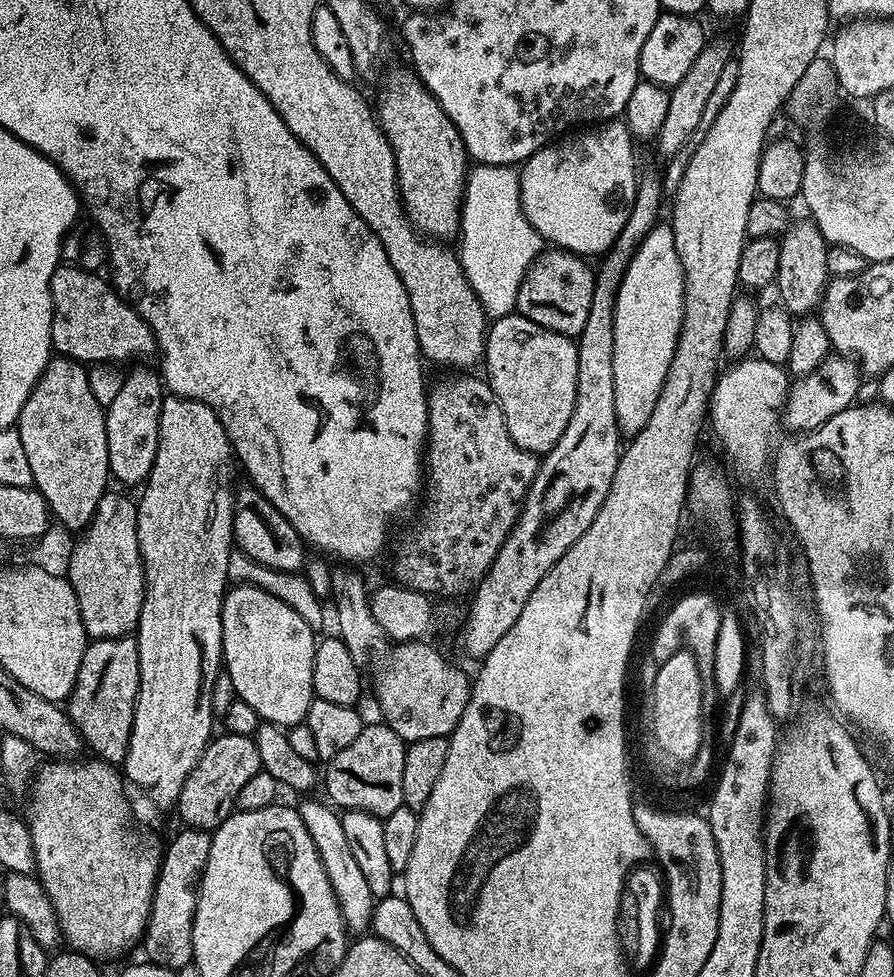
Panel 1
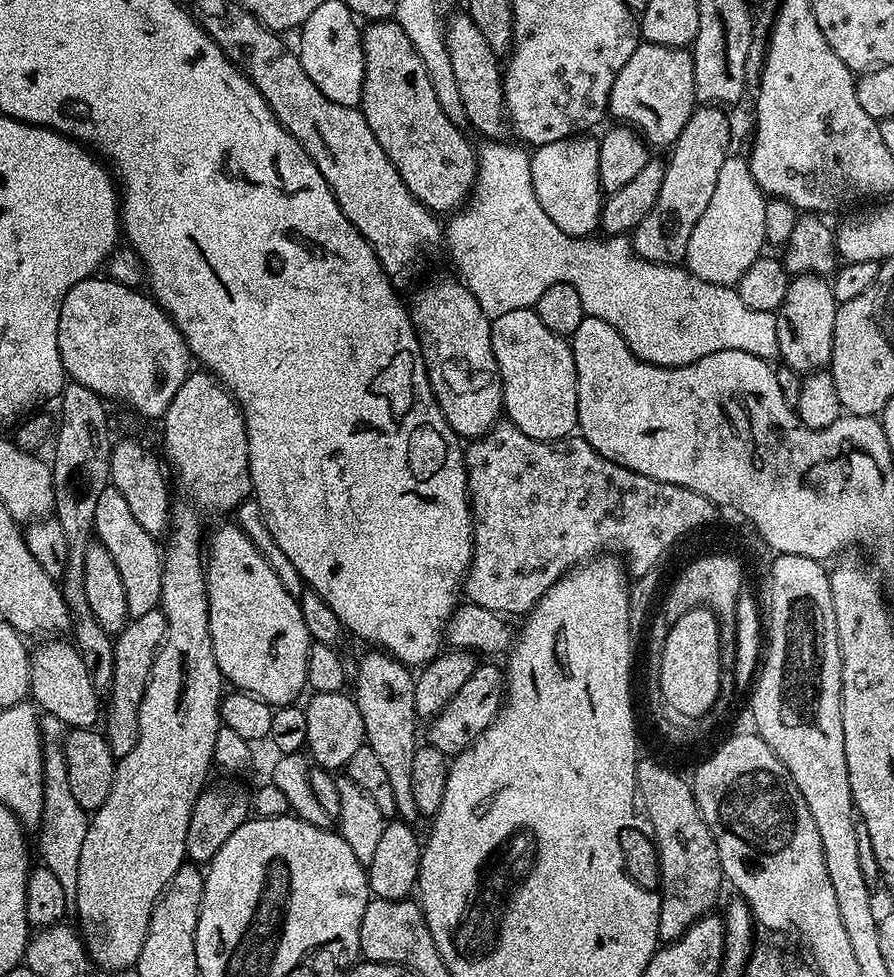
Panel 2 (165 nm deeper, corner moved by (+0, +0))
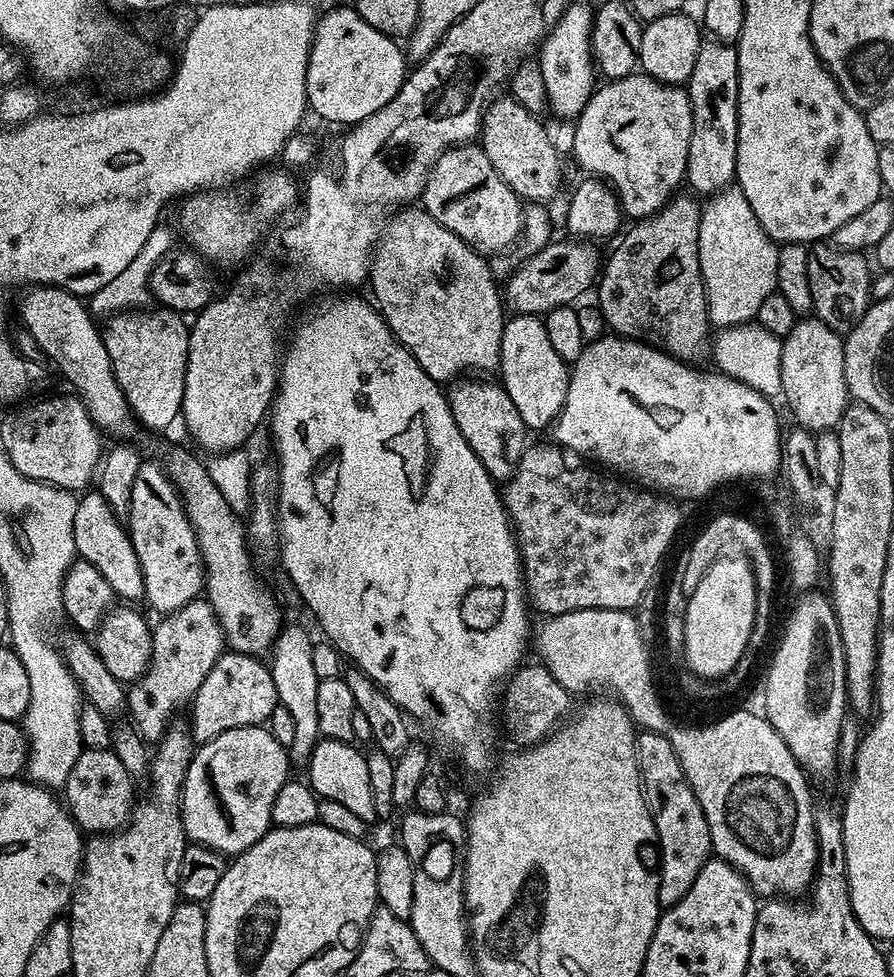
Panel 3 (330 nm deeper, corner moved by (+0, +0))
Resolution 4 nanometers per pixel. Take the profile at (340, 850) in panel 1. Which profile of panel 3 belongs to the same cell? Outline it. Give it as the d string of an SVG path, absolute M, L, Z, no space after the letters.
M292 624L281 627L276 642L270 649L270 667L276 698L279 704L290 710L290 718L294 718L294 742L287 745L288 759L293 765L307 765L308 759L317 740L321 739L318 730L318 677L314 674L314 658L312 657L313 637L308 637L308 632L298 625Z

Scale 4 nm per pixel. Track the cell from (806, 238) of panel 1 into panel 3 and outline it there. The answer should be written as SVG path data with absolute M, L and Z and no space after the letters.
M800 318L790 330L790 334L782 340L782 400L788 403L794 418L792 420L813 434L835 429L850 403L843 365L844 339L841 333L835 332L821 320Z

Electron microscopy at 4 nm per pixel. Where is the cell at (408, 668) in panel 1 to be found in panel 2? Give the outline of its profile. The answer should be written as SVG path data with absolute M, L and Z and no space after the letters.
M477 663L474 674L466 678L462 685L462 690L454 694L454 698L449 704L433 716L427 725L428 737L427 743L434 745L442 754L449 758L455 758L462 750L466 750L494 722L494 718L500 712L500 705L504 703L504 693L506 691L506 676L496 664Z

